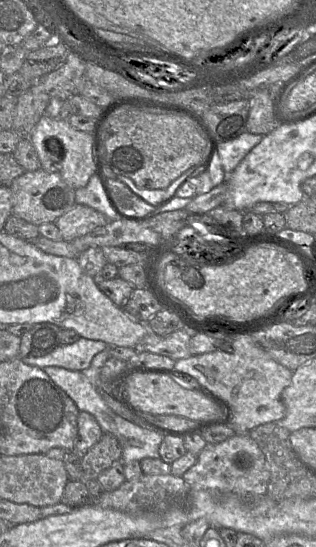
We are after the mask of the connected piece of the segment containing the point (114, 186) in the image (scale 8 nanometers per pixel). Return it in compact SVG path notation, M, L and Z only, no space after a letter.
M110 179L108 181L108 186L117 207L117 211L122 217L143 219L151 214L151 204L135 194L124 183Z

